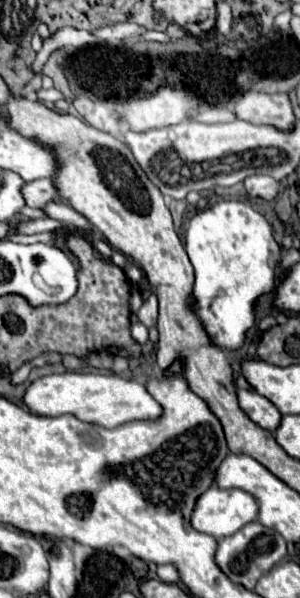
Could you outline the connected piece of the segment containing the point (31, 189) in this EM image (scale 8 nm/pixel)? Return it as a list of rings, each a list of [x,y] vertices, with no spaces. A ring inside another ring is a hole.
[[[38,179],[38,181],[26,183],[26,187],[22,189],[22,193],[24,193],[24,199],[26,199],[28,207],[44,209],[50,201],[66,203],[60,197],[60,191],[58,191],[58,187],[56,187],[56,183],[52,179]]]

